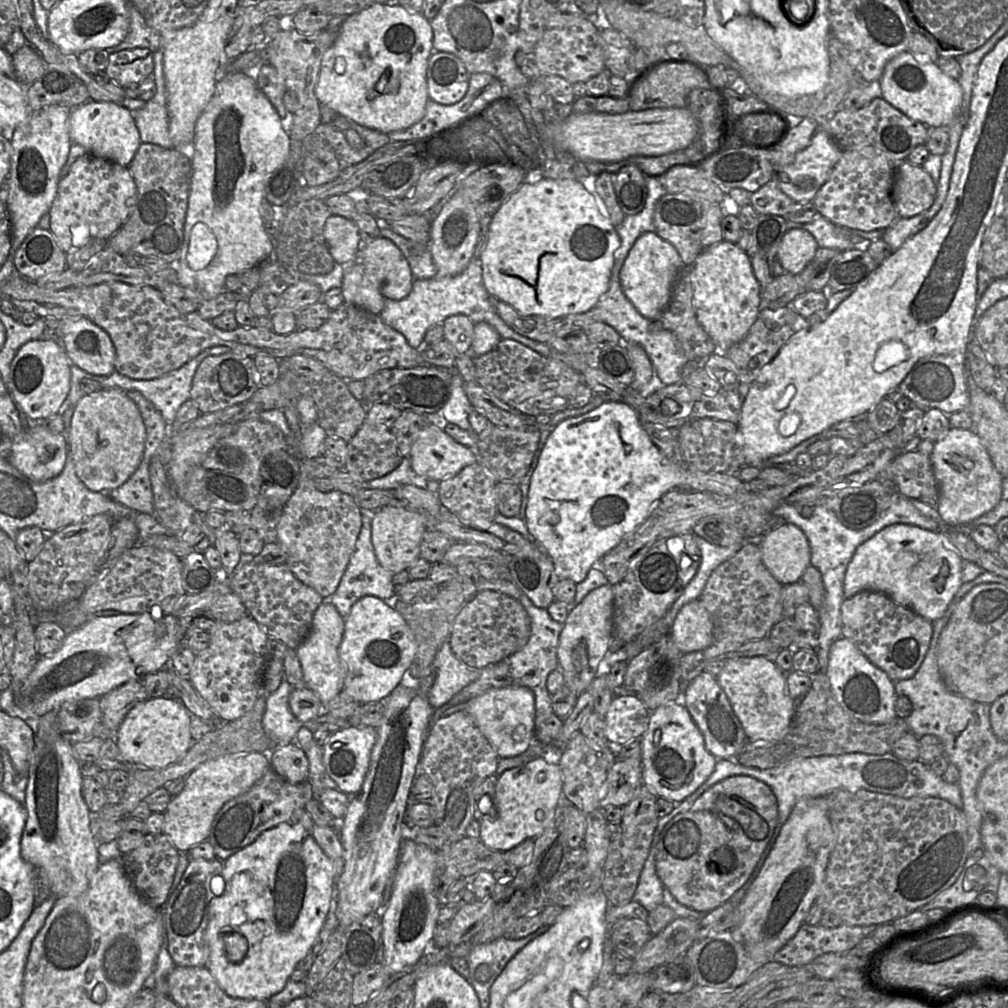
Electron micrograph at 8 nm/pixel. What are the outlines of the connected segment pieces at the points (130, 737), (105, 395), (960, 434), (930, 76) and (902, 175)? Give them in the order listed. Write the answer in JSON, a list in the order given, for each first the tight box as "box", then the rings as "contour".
[{"box":[111,697,195,769],"contour":[[[163,697],[149,698],[134,706],[126,715],[117,732],[111,736],[115,739],[122,755],[138,767],[161,769],[166,768],[186,755],[195,742],[191,735],[191,714],[181,701]]]},{"box":[66,389,146,492],"contour":[[[102,389],[82,397],[76,404],[66,438],[79,479],[91,491],[110,492],[125,483],[139,467],[146,429],[138,406],[125,390]]]},{"box":[930,428,1003,525],"contour":[[[951,428],[942,439],[934,443],[932,453],[930,454],[930,460],[932,464],[933,474],[938,486],[938,501],[935,506],[944,525],[966,524],[972,522],[974,519],[992,510],[1000,501],[1002,494],[1003,477],[995,468],[984,444],[982,443],[980,437],[976,434],[976,432],[973,429]]]},{"box":[878,50,963,127],"contour":[[[909,50],[886,64],[878,82],[884,100],[927,127],[949,127],[961,107],[963,91],[959,82],[945,75],[935,63],[918,61]]]},{"box":[892,160,937,218],"contour":[[[907,160],[897,164],[892,199],[898,218],[911,218],[927,211],[936,194],[937,185],[922,166]]]}]

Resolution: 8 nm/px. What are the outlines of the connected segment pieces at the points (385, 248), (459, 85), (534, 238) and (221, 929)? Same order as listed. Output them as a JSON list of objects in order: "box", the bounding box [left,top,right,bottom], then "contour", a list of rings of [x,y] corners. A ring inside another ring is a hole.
[{"box":[362,236,413,300],"contour":[[[379,236],[362,244],[362,265],[369,280],[391,300],[402,300],[412,289],[413,275],[400,249],[389,239]]]},{"box":[427,51,470,105],"contour":[[[434,51],[428,59],[427,89],[431,101],[443,105],[459,102],[466,94],[470,73],[454,54]]]},{"box":[480,179,620,318],"contour":[[[547,179],[536,183],[523,182],[520,187],[500,206],[492,218],[488,230],[487,243],[480,255],[483,284],[487,292],[522,315],[539,315],[548,318],[564,317],[571,314],[586,313],[597,304],[601,296],[608,290],[615,253],[620,246],[620,238],[603,210],[597,196],[588,192],[579,179]]]},{"box":[205,822,336,1001],"contour":[[[283,822],[263,831],[254,842],[222,862],[222,876],[225,881],[225,891],[221,896],[212,899],[209,907],[209,921],[205,931],[207,969],[219,987],[228,996],[247,1000],[267,1001],[270,997],[283,990],[288,980],[290,980],[290,976],[297,963],[310,952],[313,943],[319,935],[332,904],[335,904],[336,868],[334,867],[332,860],[318,845],[312,833],[308,833],[303,827],[294,827],[290,822]],[[232,933],[241,934],[248,941],[247,954],[239,963],[229,961],[226,956],[224,945],[225,938]]]}]

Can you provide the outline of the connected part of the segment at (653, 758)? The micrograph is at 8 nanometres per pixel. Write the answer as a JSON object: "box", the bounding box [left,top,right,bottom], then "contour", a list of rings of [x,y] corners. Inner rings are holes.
{"box":[641,703,717,803],"contour":[[[667,703],[651,711],[649,725],[641,737],[642,779],[657,797],[679,803],[700,787],[717,763],[704,743],[700,729],[681,703]]]}

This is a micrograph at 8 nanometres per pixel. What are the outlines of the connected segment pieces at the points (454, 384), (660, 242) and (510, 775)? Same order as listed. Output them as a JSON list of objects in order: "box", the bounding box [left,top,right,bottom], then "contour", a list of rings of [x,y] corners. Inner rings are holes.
[{"box":[438,372,472,430],"contour":[[[453,372],[450,393],[446,403],[439,410],[438,421],[455,424],[463,430],[470,430],[468,421],[472,409],[464,390],[464,381],[461,376]]]},{"box":[620,232,684,320],"contour":[[[645,232],[634,243],[620,270],[622,291],[643,317],[657,320],[669,305],[674,284],[684,267],[671,243],[656,232]]]},{"box":[480,758,563,852],"contour":[[[533,758],[524,765],[508,769],[500,774],[495,784],[494,806],[497,818],[484,815],[480,824],[480,841],[489,849],[507,852],[524,840],[540,836],[550,824],[558,802],[562,796],[563,776],[559,765],[546,762],[543,758]]]}]

